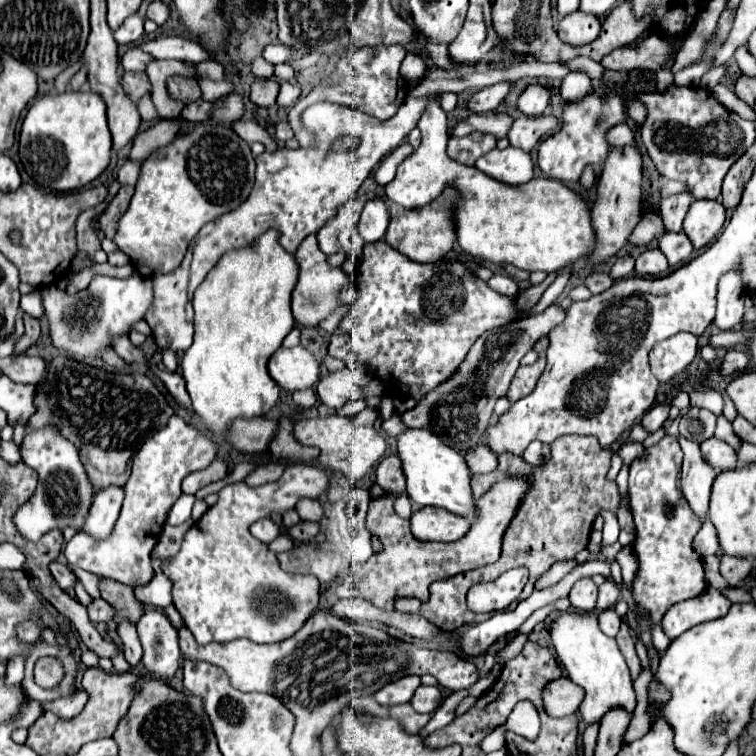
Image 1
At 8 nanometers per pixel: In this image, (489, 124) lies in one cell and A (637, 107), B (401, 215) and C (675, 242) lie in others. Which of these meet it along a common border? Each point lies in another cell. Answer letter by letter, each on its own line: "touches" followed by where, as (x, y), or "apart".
A: apart
B: apart
C: apart

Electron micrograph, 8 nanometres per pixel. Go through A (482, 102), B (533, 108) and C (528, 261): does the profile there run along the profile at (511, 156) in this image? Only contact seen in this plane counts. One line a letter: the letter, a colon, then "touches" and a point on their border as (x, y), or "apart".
A: apart
B: apart
C: touches (501, 180)

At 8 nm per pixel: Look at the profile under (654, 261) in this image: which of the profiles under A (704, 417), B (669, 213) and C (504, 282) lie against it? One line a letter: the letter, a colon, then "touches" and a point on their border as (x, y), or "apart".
A: apart
B: apart
C: apart

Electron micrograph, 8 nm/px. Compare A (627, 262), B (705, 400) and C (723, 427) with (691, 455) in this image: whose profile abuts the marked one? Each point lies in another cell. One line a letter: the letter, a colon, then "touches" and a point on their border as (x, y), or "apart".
A: apart
B: apart
C: apart

